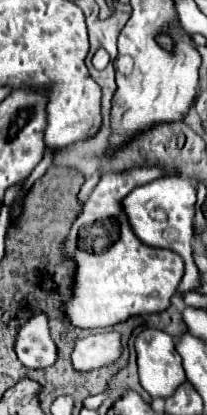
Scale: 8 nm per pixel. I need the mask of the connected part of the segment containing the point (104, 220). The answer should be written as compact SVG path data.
M133 168L123 174L105 174L73 222L67 240L63 242L63 256L75 262L71 298L63 308L73 326L113 326L133 314L161 312L169 306L169 298L183 276L181 256L165 248L141 244L137 236L133 236L127 218L117 204L131 188L161 176L165 176L165 172L159 172L159 168Z

